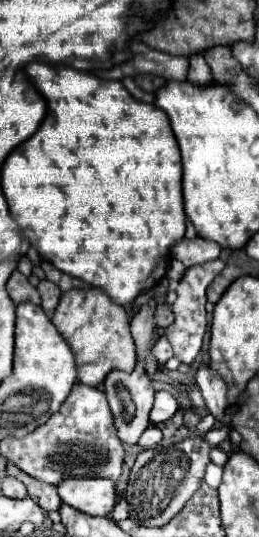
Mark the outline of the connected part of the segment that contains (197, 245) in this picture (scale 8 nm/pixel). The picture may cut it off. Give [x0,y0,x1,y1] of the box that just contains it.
[171,237,221,267]

